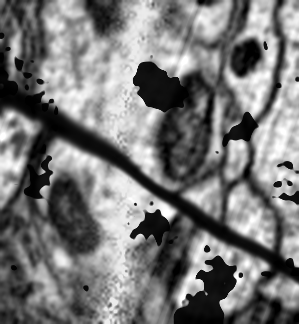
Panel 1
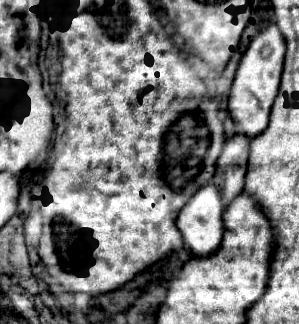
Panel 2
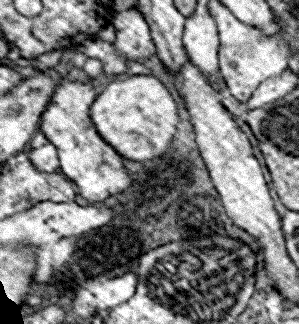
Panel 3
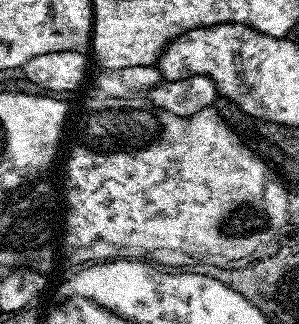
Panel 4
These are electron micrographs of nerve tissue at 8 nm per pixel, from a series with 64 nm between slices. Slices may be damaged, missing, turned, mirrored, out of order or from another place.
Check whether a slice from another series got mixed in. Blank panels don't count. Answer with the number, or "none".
3

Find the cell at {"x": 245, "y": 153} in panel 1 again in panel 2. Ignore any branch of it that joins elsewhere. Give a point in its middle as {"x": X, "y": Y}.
{"x": 232, "y": 166}

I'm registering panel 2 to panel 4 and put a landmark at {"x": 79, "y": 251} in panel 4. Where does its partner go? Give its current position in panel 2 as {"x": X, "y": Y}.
{"x": 70, "y": 98}

